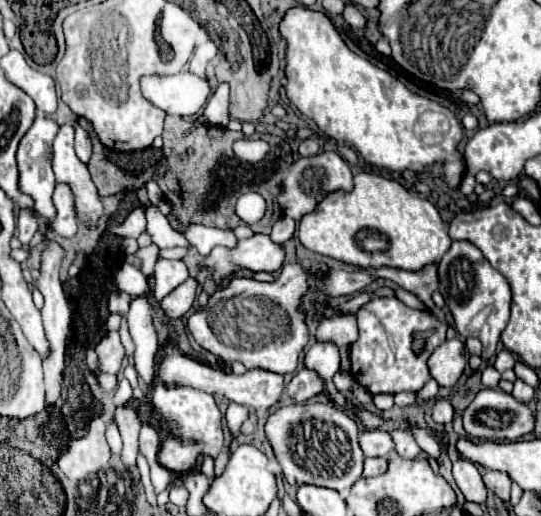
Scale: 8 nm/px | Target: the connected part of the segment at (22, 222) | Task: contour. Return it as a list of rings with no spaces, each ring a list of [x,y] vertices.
[[[22,210],[20,212],[20,218],[18,218],[18,240],[26,246],[30,244],[30,240],[34,238],[36,234],[36,228],[38,228],[38,216],[34,216],[32,212],[28,210]]]

